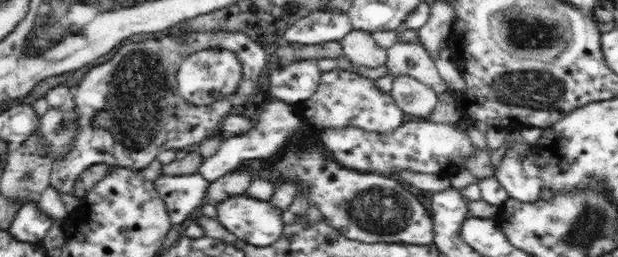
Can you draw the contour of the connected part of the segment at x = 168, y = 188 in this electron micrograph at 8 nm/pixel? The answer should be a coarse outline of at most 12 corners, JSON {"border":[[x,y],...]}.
{"border":[[199,173],[156,176],[171,226],[185,225],[205,204]]}

